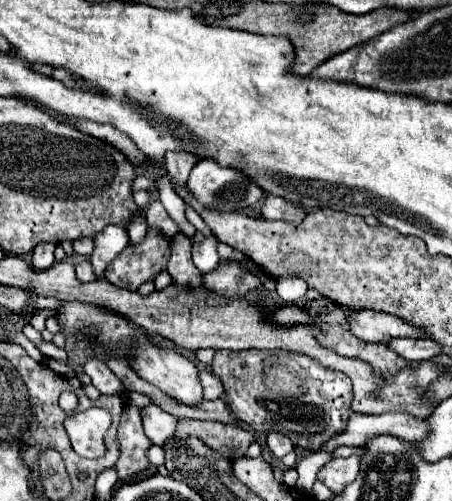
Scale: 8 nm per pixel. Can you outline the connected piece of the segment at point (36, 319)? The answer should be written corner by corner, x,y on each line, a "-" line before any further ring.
44,309
37,312
37,314
34,314
32,318
30,319
30,324
39,332
42,332
45,327
45,321
46,319
51,316
54,313
51,309

